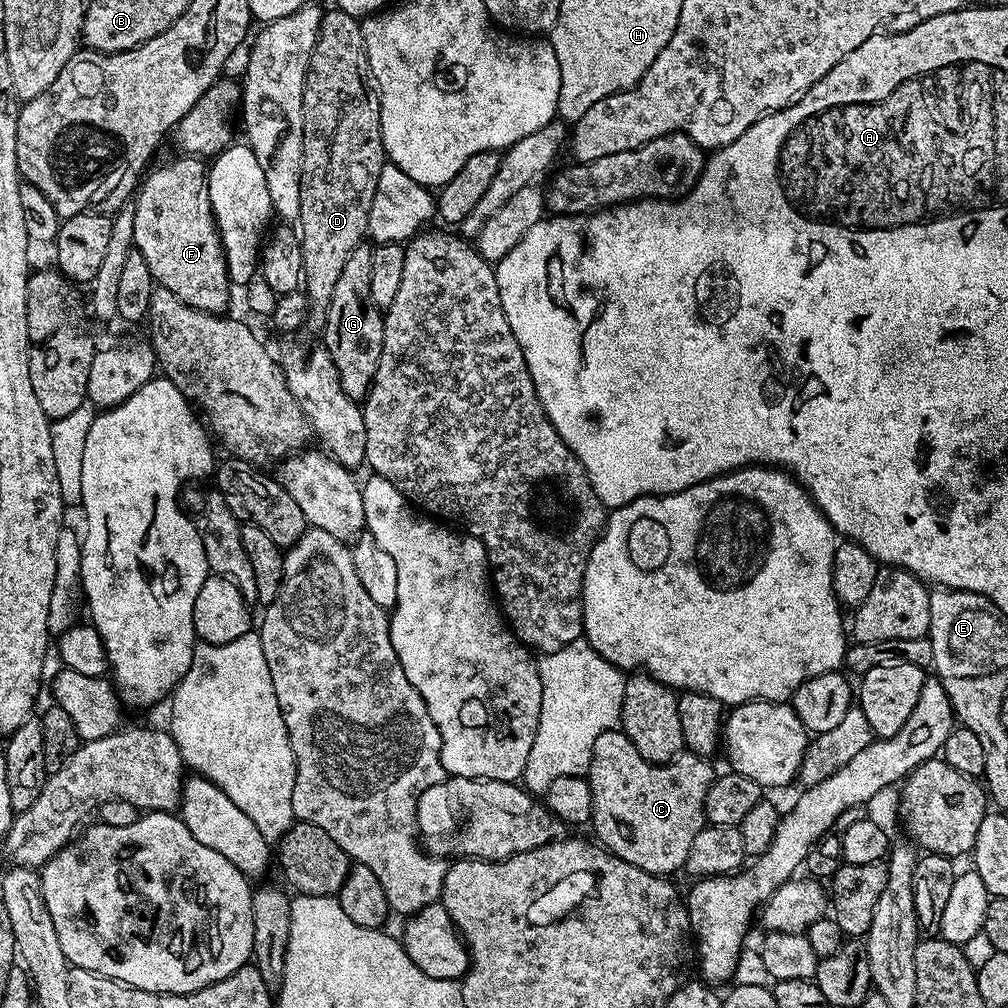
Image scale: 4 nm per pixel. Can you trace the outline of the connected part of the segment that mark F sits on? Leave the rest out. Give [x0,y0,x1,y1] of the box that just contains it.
[132,154,230,314]

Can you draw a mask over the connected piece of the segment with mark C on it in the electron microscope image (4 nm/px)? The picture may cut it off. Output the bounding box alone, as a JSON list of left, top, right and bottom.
[586,730,714,878]

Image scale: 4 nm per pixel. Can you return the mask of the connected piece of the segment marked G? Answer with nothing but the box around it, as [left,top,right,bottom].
[322,242,384,402]

